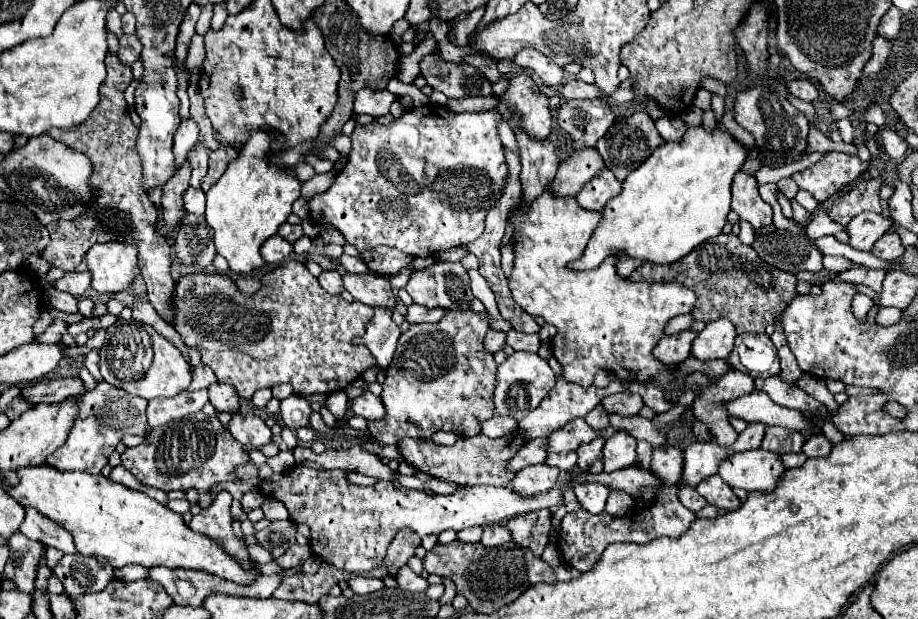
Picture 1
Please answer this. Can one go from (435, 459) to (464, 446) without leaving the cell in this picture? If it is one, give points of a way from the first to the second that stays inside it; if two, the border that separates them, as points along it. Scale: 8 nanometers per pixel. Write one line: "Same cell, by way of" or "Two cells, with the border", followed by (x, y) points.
Same cell, by way of (457, 458)

